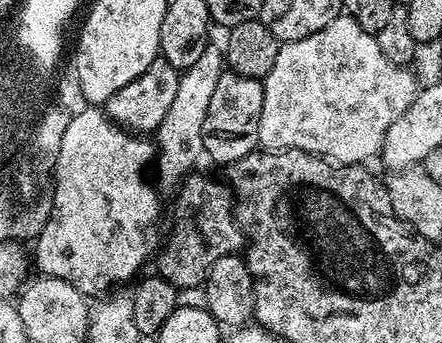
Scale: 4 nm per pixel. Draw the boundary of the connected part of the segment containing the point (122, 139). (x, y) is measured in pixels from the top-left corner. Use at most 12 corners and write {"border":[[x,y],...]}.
{"border":[[68,119],[33,264],[84,297],[146,262],[157,148]]}

